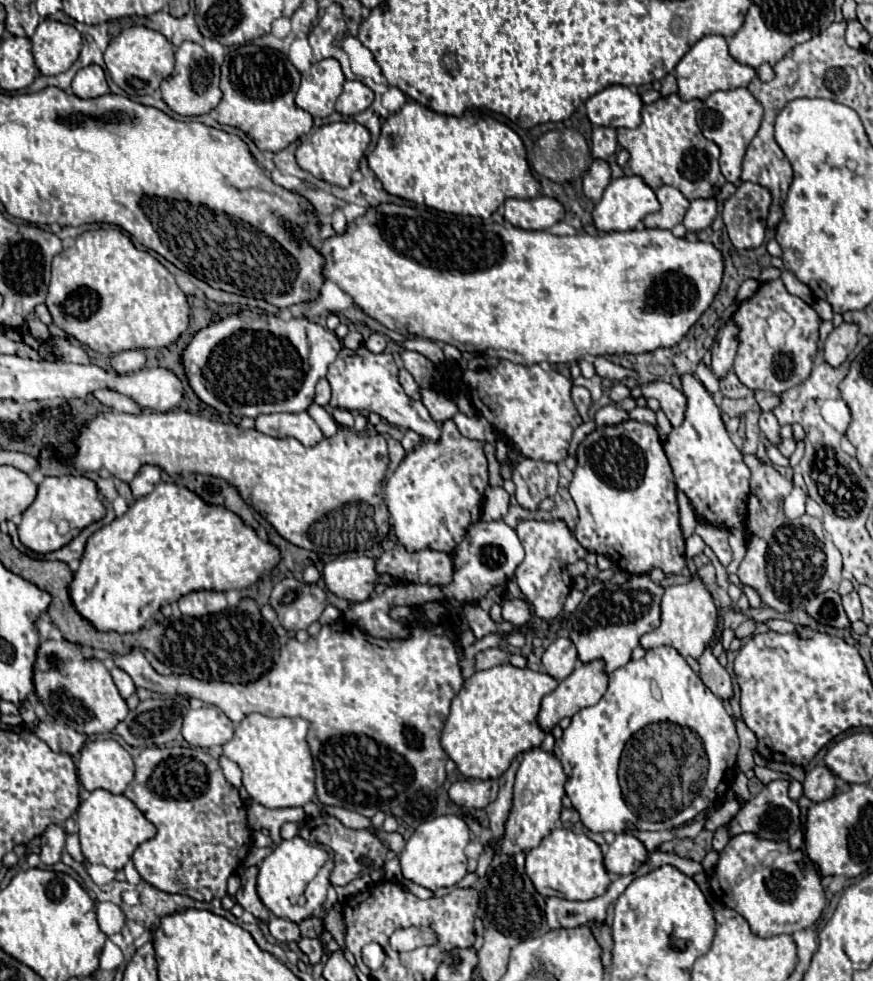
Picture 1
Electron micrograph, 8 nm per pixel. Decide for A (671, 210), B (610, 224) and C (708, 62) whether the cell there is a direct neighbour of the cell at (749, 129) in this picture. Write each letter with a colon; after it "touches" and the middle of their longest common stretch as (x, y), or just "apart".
A: apart
B: apart
C: touches (723, 90)

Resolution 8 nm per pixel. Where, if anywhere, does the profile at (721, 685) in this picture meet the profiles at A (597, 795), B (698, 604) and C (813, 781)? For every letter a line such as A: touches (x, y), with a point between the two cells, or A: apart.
A: touches (710, 689)
B: touches (703, 651)
C: apart

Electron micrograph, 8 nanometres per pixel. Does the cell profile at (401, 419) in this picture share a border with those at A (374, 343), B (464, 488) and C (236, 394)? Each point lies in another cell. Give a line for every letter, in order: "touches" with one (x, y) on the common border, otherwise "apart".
A: touches (373, 351)
B: touches (439, 439)
C: touches (334, 360)

